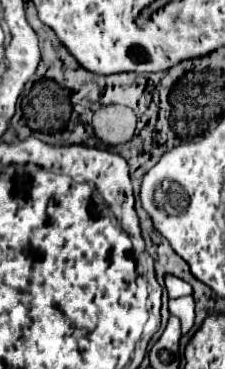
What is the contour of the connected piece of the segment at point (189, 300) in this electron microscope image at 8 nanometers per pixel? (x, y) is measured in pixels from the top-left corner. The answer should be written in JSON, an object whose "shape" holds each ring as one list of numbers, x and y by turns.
{"shape":[[186,296,186,298,178,298,178,300,170,300,170,314,180,318,182,322,182,334,188,334,188,330,194,326,194,298]]}

